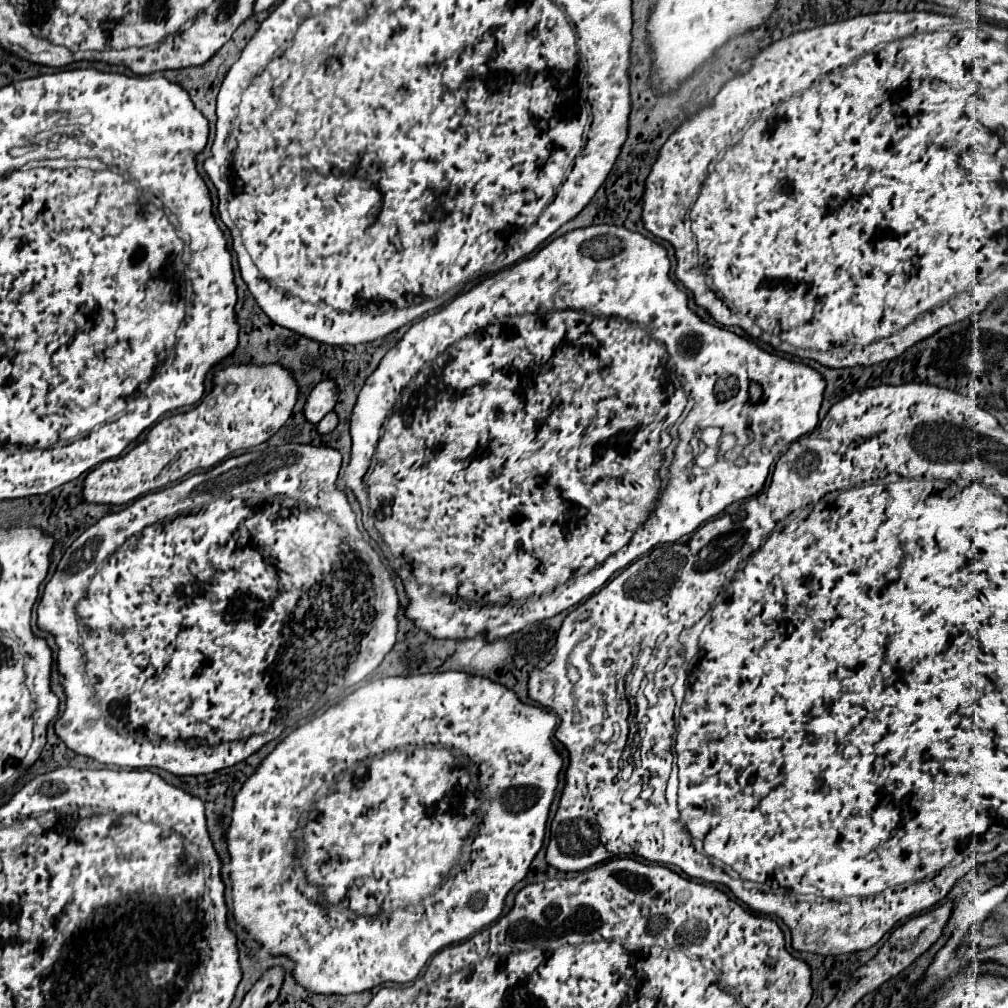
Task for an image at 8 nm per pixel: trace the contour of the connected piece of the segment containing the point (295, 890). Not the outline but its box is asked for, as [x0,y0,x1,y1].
[227,670,562,996]

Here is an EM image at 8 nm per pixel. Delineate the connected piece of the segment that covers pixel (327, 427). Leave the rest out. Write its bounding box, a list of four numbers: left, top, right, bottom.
[316,412,338,436]

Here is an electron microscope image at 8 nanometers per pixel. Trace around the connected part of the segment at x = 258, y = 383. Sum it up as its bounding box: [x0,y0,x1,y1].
[84,364,298,504]

